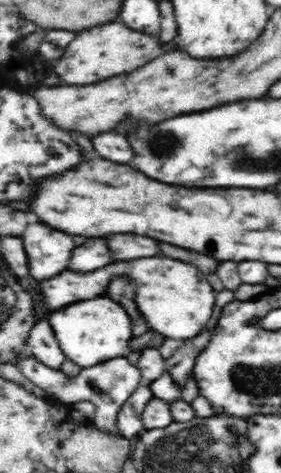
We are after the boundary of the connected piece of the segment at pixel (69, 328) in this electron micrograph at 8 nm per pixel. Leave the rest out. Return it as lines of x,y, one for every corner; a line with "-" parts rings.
102,293
94,299
84,299
58,309
48,317
63,354
80,368
90,368
115,357
124,357
130,349
130,319
126,319
126,311
122,311
122,307
108,297

